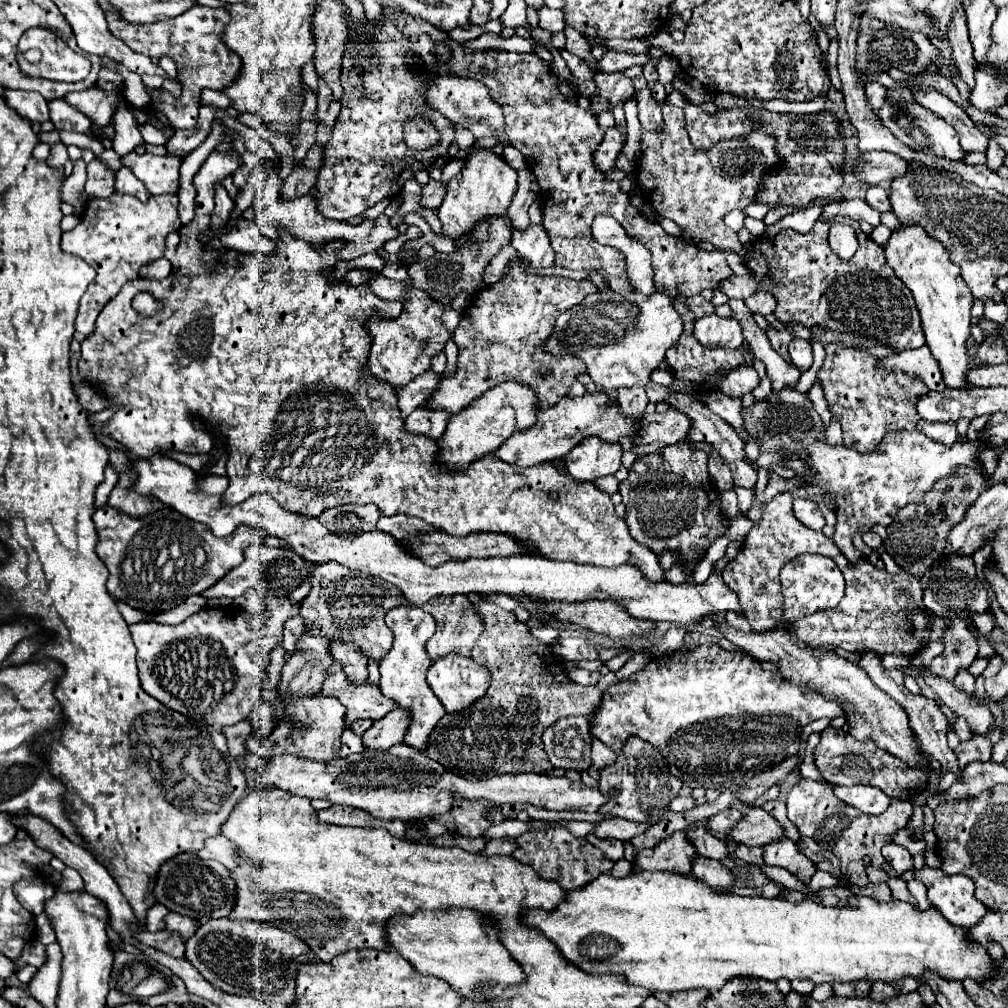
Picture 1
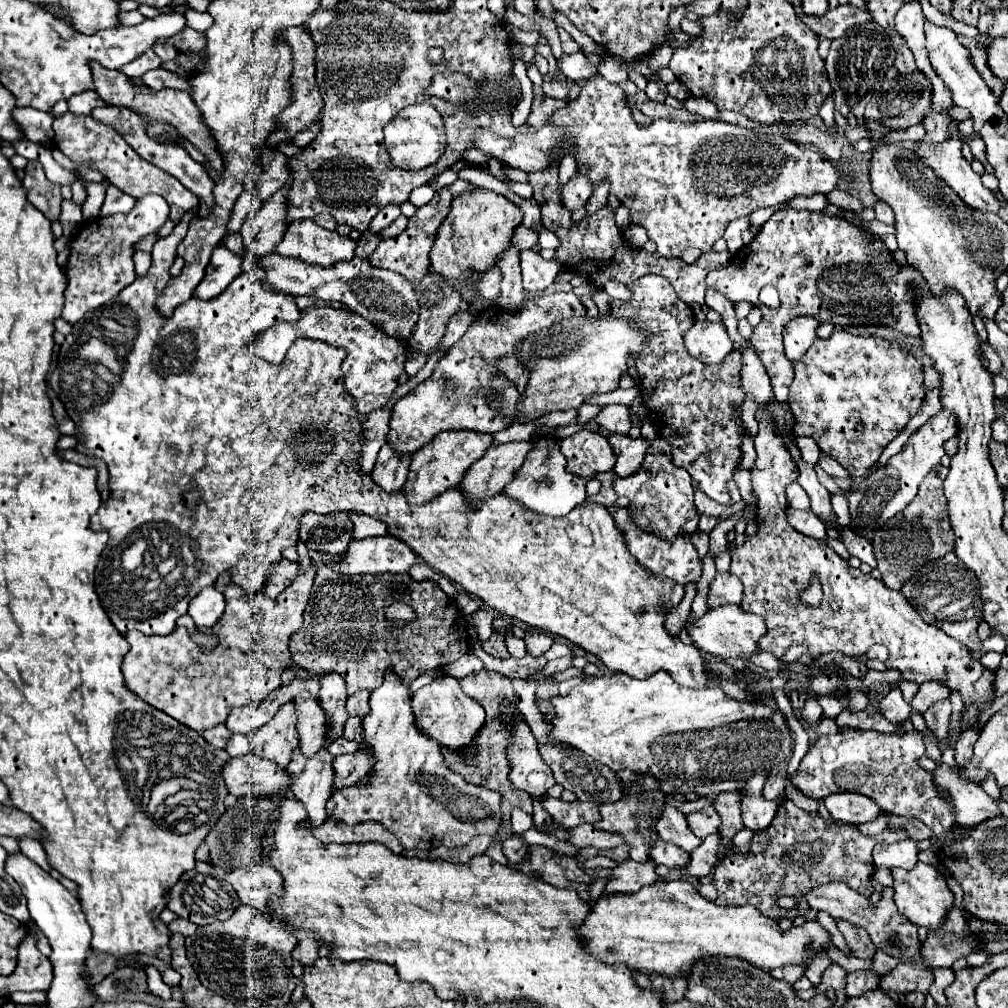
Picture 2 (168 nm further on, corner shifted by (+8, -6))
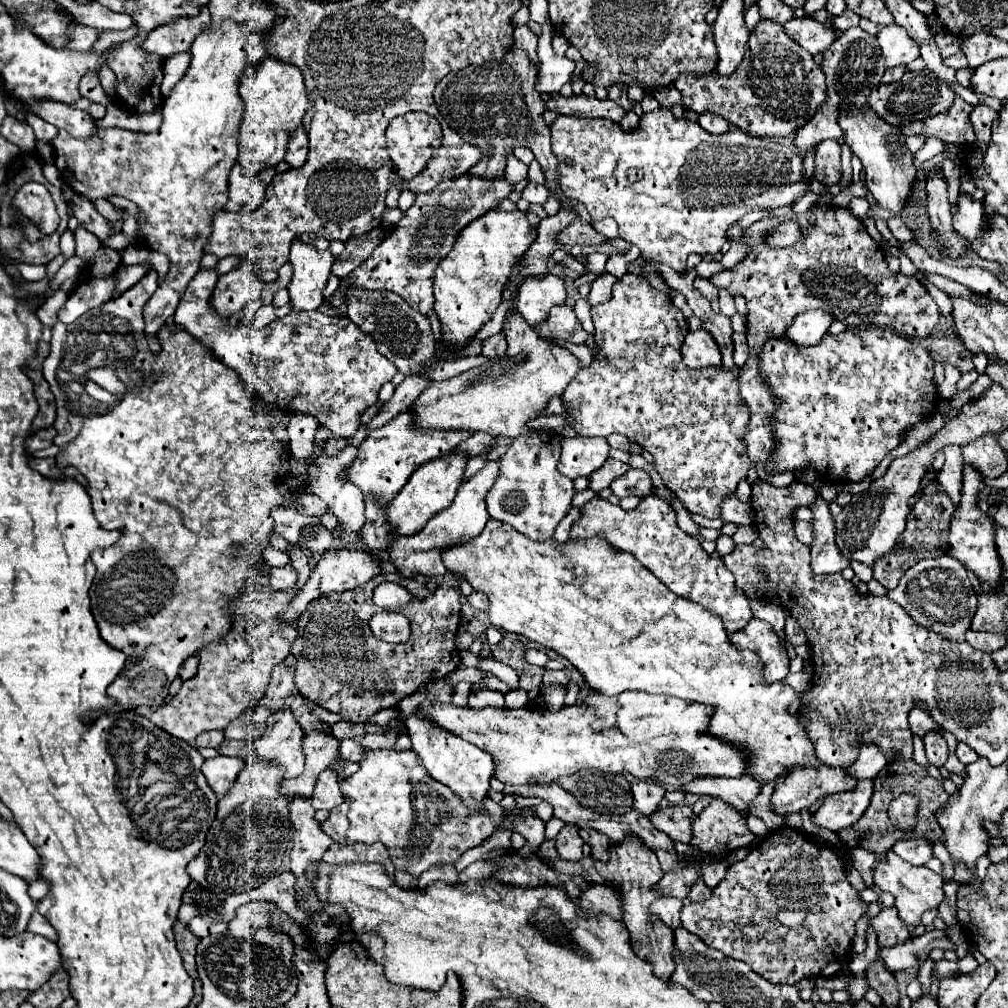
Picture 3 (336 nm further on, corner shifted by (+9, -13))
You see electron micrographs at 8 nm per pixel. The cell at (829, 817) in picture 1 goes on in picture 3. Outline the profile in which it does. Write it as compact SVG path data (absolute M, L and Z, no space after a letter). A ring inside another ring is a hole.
M781 827L761 839L755 849L751 849L747 859L731 865L725 879L713 889L707 901L683 907L681 925L701 937L709 947L719 949L731 959L745 961L747 965L751 965L751 969L755 969L755 973L767 977L767 981L775 981L775 985L795 985L797 981L807 977L829 979L847 971L847 963L853 953L851 943L855 937L855 923L863 913L867 913L867 903L859 899L857 891L845 879L843 855L823 843L813 841L813 837L805 833L799 833L791 827ZM817 903L823 907L823 913L807 913L805 921L799 927L785 927L777 921L779 909L811 911L811 907Z

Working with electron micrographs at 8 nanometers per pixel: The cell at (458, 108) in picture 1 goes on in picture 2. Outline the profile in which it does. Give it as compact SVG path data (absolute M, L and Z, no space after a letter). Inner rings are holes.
M600 74L586 80L576 100L562 110L556 110L550 116L550 122L536 130L534 134L524 132L514 138L498 138L490 128L478 128L474 146L494 158L506 162L508 166L520 168L524 172L542 170L548 166L550 156L564 144L572 144L572 154L578 162L578 172L586 174L592 184L598 184L604 178L610 178L610 194L630 208L630 218L634 224L640 224L648 230L648 238L656 244L656 252L664 258L680 258L686 248L700 248L702 252L712 250L714 242L724 236L726 226L740 218L748 216L758 208L778 206L794 196L814 196L828 194L838 188L842 180L848 180L848 172L836 166L832 160L822 158L818 152L812 152L808 146L798 146L790 140L760 134L754 130L730 126L726 122L702 120L694 126L684 126L678 120L660 118L653 120L650 126L642 128L630 116L626 94L618 84L608 82Z

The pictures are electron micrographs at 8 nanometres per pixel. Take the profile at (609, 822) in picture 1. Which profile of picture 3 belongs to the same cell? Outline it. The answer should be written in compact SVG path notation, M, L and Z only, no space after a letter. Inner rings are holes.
M565 825L559 831L559 835L555 839L555 847L557 847L561 859L573 859L573 861L589 857L589 851L591 851L589 845L575 831L575 825Z

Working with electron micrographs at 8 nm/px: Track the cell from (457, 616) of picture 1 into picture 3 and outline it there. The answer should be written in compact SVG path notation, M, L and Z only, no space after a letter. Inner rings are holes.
M395 573L377 575L353 591L323 595L311 601L297 621L297 639L291 653L297 659L295 683L299 693L349 723L367 725L375 713L395 707L403 697L417 691L419 685L447 677L461 663L461 655L455 647L461 601L459 589L453 583L441 583L435 593L429 593L423 583L403 579L403 587L415 597L403 607L403 615L411 625L409 641L391 645L373 637L369 619L379 611L373 603L373 589L381 581L393 579Z

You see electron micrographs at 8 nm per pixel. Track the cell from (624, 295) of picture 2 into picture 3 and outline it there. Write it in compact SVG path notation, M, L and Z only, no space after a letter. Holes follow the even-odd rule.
M609 273L597 278L591 285L591 291L587 295L587 301L589 305L599 305L599 303L605 303L612 297L613 285L617 282L617 278Z

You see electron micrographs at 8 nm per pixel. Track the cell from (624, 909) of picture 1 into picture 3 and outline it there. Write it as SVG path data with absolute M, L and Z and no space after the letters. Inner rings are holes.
M659 897L653 905L651 905L651 913L653 915L659 915L665 925L669 927L679 927L679 911L683 907L683 901L681 899L675 899L675 897Z

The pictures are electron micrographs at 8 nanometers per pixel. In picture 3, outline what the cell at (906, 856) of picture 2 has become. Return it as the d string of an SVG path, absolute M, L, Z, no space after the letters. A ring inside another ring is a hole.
M909 837L899 839L893 845L893 851L911 865L925 865L933 857L933 841L923 837Z

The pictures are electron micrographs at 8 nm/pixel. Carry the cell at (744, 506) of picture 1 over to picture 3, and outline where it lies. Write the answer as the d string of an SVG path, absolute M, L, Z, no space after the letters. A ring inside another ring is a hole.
M720 535L720 537L716 540L716 552L720 555L720 557L724 557L731 553L734 548L735 542L732 537Z

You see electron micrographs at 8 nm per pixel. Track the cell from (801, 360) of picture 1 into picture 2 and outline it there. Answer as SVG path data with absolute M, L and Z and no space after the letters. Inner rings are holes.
M796 318L784 330L784 352L790 362L800 360L816 338L816 320L814 318Z

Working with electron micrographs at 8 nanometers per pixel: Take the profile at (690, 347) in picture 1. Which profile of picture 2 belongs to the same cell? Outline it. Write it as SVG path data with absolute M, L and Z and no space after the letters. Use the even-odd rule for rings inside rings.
M648 274L632 282L630 290L634 292L630 302L610 300L610 306L614 316L634 318L654 332L636 360L648 416L656 424L658 434L672 444L672 460L676 466L688 470L692 486L700 488L718 504L730 504L726 482L742 458L742 424L732 410L732 406L740 406L744 400L744 388L740 384L742 354L732 350L720 364L704 364L692 358L682 334L694 324L694 312L676 296L672 284L666 278Z

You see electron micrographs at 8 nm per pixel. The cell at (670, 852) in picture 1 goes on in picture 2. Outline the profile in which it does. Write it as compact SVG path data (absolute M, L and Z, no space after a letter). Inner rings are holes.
M648 858L648 862L636 862L636 860L626 860L620 866L616 866L606 882L604 892L614 894L614 892L624 892L632 894L638 892L646 884L654 884L658 880L656 874L656 862Z

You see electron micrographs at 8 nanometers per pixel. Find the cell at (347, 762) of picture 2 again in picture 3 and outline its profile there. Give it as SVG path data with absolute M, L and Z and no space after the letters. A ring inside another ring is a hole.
M325 769L319 777L317 777L317 785L315 785L315 791L313 791L313 797L311 797L311 805L315 811L319 809L333 809L337 807L339 803L343 801L343 795L341 795L341 789L339 789L339 779L333 771Z

